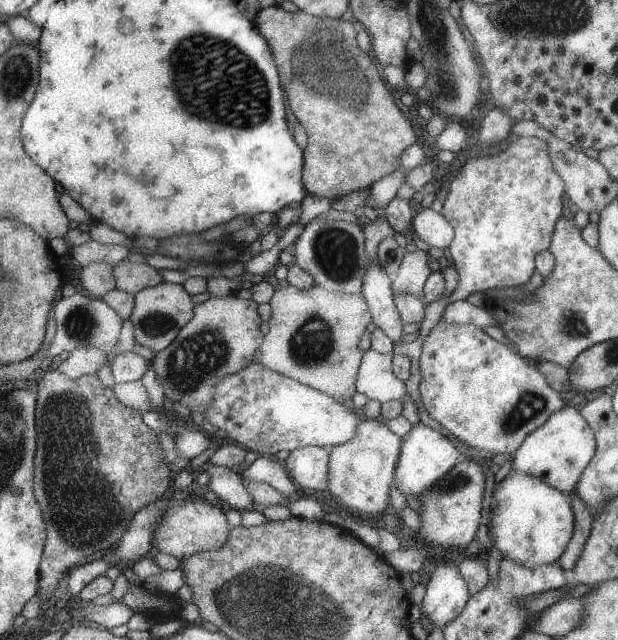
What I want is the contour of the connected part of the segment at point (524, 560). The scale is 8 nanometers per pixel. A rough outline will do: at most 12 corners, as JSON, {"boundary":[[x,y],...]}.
{"boundary":[[512,469],[489,537],[505,559],[559,561],[576,531],[568,494]]}

